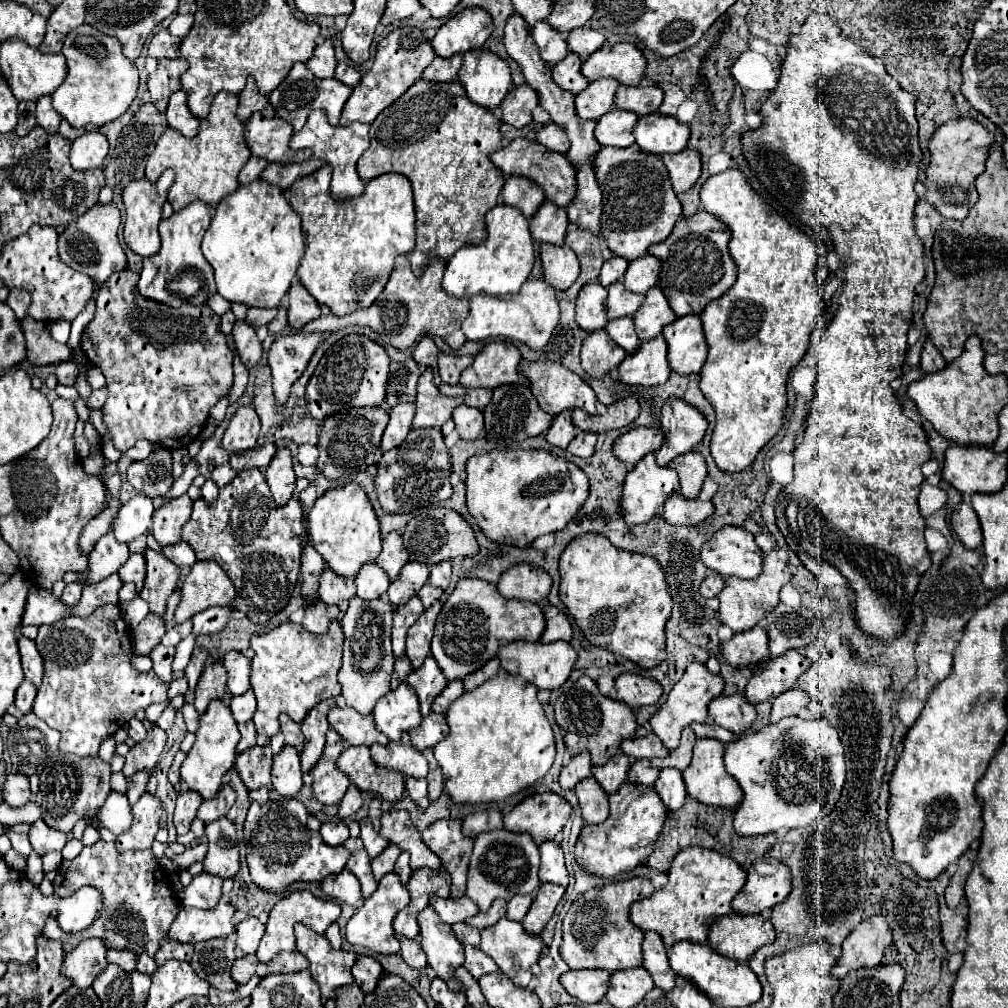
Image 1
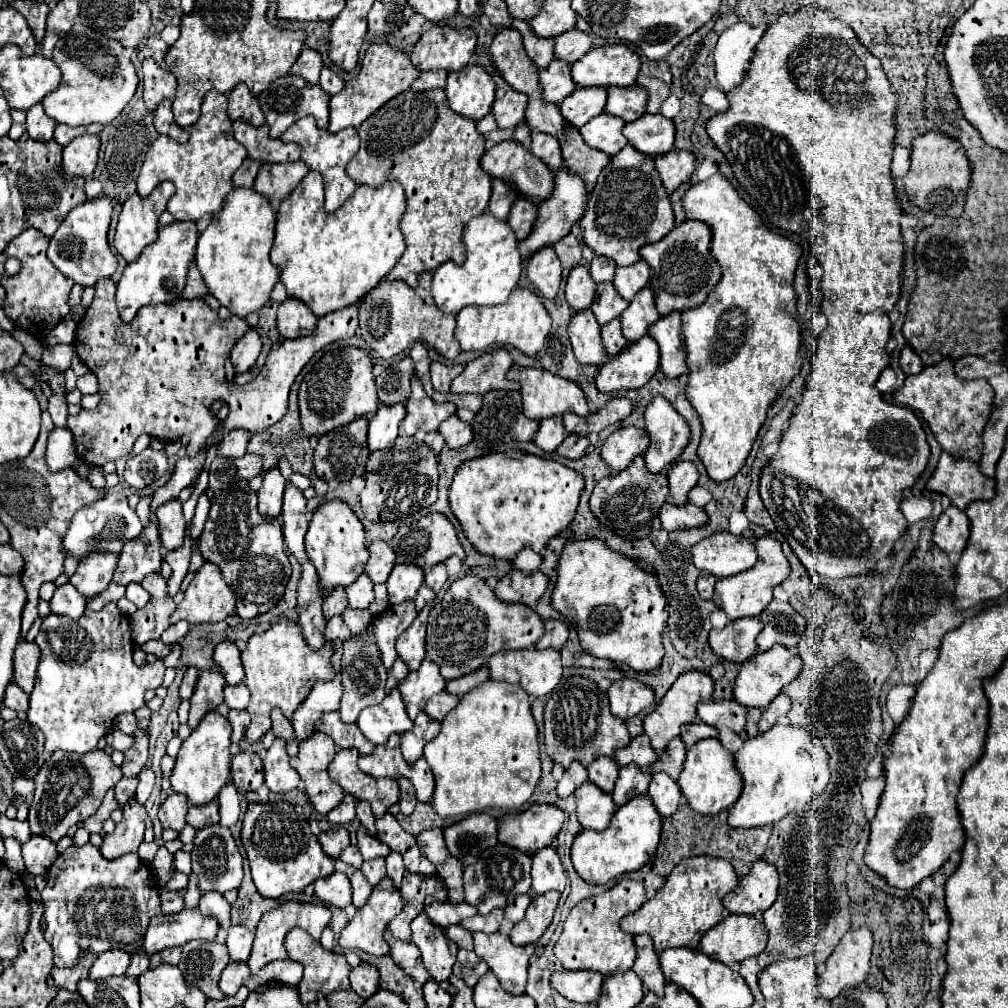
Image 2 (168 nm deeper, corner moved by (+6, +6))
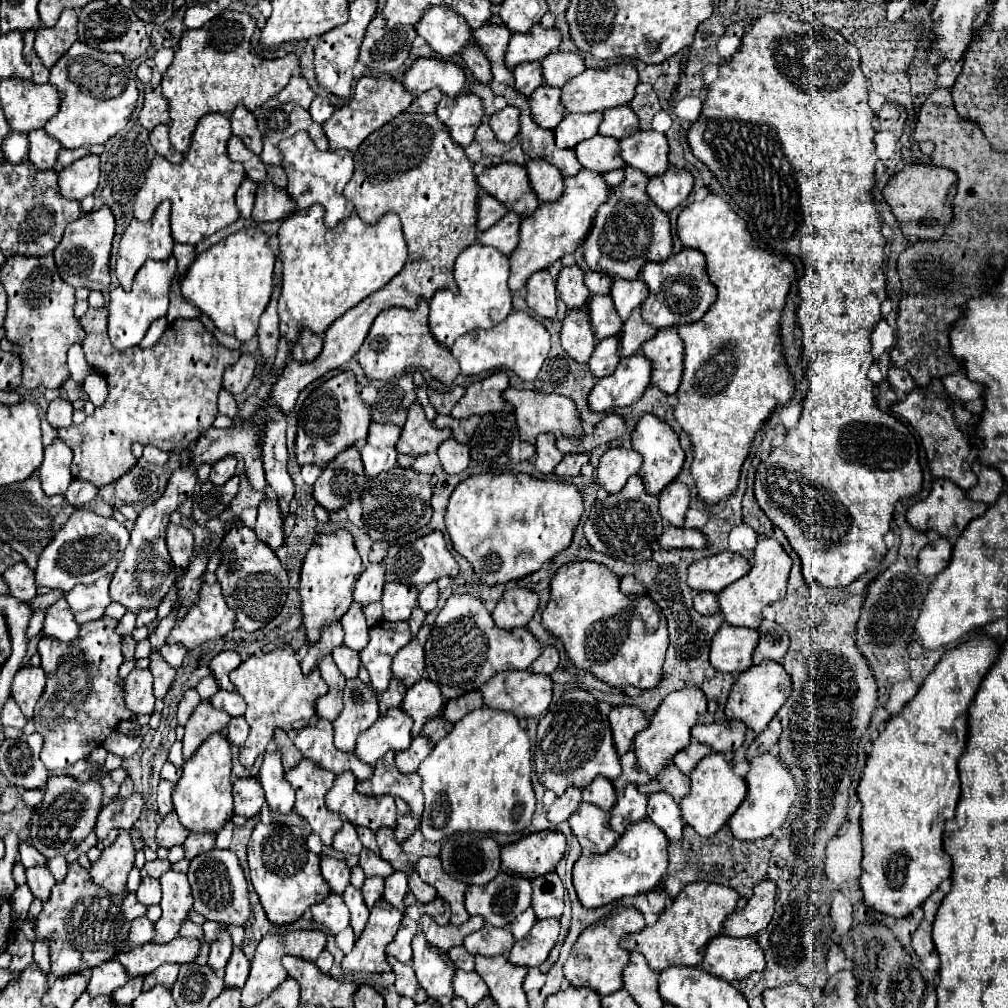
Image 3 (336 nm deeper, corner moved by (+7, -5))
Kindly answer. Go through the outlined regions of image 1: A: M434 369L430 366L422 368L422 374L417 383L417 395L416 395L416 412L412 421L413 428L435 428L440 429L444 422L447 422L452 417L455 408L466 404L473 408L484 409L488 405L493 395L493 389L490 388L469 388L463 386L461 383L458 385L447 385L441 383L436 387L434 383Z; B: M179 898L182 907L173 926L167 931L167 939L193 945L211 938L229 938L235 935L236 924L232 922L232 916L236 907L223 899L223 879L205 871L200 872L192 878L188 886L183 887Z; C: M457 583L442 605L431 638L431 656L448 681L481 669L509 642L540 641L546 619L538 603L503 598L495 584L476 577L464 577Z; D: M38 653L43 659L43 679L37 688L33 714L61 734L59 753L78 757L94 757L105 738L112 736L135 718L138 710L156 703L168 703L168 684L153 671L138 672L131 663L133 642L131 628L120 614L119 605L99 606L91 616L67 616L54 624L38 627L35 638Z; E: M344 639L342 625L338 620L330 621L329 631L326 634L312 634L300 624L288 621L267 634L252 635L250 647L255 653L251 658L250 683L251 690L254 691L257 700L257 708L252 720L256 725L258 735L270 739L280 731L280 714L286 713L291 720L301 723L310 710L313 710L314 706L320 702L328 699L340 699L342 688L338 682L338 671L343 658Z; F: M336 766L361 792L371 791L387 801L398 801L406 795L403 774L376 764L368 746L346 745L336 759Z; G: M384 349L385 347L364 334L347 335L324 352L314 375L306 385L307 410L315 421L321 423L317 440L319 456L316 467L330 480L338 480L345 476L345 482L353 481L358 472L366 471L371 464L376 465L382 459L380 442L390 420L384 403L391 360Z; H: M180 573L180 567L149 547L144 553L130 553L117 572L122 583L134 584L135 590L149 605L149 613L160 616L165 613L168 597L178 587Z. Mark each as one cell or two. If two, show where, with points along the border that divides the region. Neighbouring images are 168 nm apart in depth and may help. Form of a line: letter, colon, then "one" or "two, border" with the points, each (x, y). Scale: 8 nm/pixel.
A: two, border (438, 387), (446, 395), (458, 395), (463, 402)
B: two, border (222, 899), (213, 908), (208, 909), (182, 906)
C: one
D: one
E: one
F: one
G: two, border (383, 405), (344, 408), (329, 414), (321, 423)
H: two, border (143, 553), (145, 576), (139, 593)

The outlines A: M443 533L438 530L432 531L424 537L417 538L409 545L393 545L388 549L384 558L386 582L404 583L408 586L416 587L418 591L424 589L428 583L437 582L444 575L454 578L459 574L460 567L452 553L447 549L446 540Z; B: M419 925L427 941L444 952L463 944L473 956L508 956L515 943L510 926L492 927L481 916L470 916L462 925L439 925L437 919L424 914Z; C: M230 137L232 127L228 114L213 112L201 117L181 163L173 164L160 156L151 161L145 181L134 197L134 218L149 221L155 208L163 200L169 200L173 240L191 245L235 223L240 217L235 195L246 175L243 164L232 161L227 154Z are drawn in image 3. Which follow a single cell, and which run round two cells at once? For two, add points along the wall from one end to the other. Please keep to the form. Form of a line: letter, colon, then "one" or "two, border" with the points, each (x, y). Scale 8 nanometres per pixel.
A: one
B: two, border (484, 922), (477, 930), (470, 932), (462, 941), (463, 943)
C: one

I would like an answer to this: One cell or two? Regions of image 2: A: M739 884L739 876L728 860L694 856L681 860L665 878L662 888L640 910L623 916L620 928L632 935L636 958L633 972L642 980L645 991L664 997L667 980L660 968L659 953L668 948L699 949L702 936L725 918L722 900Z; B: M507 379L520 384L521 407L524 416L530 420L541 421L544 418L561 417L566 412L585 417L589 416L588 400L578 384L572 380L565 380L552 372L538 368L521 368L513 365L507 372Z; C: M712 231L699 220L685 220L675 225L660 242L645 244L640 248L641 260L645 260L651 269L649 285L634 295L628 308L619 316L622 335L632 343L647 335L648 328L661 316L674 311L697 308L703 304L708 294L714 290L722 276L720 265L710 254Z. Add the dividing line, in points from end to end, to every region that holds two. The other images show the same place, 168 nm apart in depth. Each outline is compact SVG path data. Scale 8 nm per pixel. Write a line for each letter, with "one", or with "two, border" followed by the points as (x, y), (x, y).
A: two, border (633, 937), (637, 933), (645, 933), (658, 953)
B: one
C: two, border (647, 286), (653, 293), (655, 309), (661, 315)

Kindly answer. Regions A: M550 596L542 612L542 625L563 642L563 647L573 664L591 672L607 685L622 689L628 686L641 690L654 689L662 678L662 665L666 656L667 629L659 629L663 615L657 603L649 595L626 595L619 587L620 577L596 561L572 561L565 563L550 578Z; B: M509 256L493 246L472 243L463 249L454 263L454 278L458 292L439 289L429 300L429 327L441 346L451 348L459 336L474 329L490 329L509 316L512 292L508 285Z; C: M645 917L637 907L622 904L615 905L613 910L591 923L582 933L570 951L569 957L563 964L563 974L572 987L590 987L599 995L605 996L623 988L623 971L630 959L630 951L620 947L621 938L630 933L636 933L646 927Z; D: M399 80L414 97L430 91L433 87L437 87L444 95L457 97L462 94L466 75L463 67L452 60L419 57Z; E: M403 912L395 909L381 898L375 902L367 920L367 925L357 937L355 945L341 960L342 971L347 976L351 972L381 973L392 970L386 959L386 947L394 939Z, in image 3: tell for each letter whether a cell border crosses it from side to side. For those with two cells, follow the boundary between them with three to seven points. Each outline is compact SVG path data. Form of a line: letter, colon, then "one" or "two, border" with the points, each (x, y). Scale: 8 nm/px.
A: one
B: one
C: one
D: one
E: one

